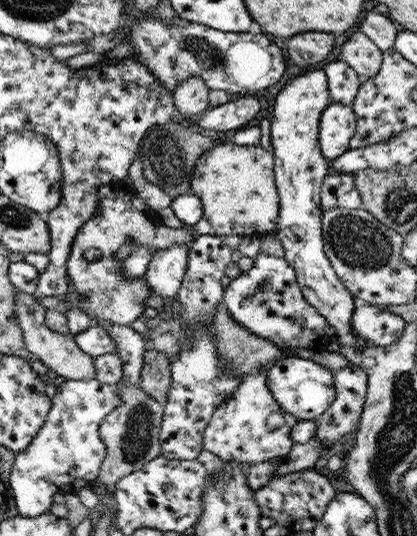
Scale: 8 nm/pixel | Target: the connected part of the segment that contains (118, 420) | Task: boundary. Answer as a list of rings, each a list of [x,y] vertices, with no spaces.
[[[140,384],[120,385],[122,404],[115,408],[99,424],[99,437],[107,446],[107,455],[103,460],[98,483],[102,483],[110,493],[113,493],[117,482],[126,475],[139,471],[146,463],[161,455],[159,429],[162,429],[164,402],[155,401],[141,388]]]

